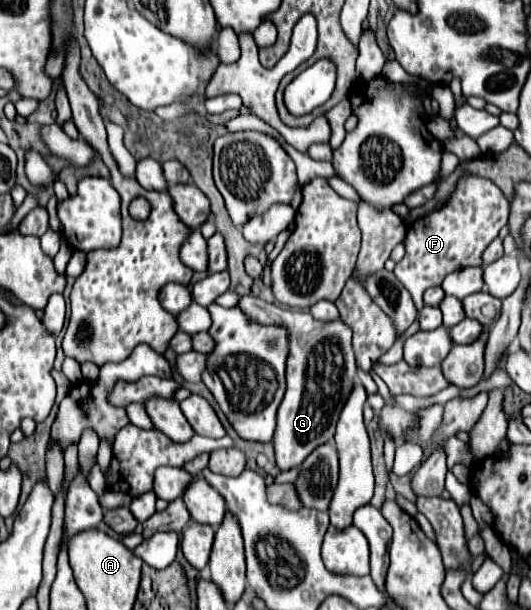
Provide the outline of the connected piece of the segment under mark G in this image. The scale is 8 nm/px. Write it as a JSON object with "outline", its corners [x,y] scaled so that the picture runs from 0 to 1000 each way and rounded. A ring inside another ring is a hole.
{"outline":[[[454,485],[446,502],[473,528],[484,528],[492,534],[533,534],[544,544],[540,643],[522,675],[522,705],[514,715],[514,728],[522,764],[529,770],[567,764],[567,757],[593,734],[627,721],[638,679],[669,633],[672,603],[661,567],[665,541],[642,521],[605,528],[578,511],[533,508],[480,485]]]}

